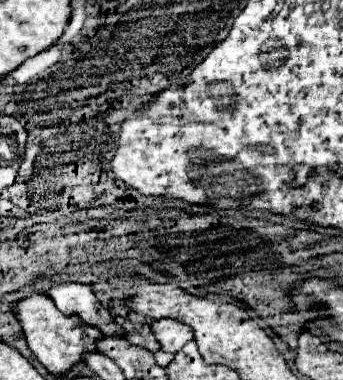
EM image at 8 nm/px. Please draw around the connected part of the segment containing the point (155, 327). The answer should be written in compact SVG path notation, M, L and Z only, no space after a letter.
M160 319L152 323L152 333L160 347L170 353L178 353L188 341L194 339L192 329L184 323L176 323L172 319Z

